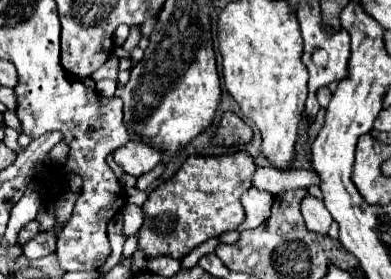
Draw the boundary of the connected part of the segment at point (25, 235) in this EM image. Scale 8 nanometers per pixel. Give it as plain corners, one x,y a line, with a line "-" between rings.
31,221
31,223
27,223
23,229
21,229
21,233
19,233
19,245
25,245
29,239
33,239
39,231
37,231
37,227
39,227
39,223
37,221

